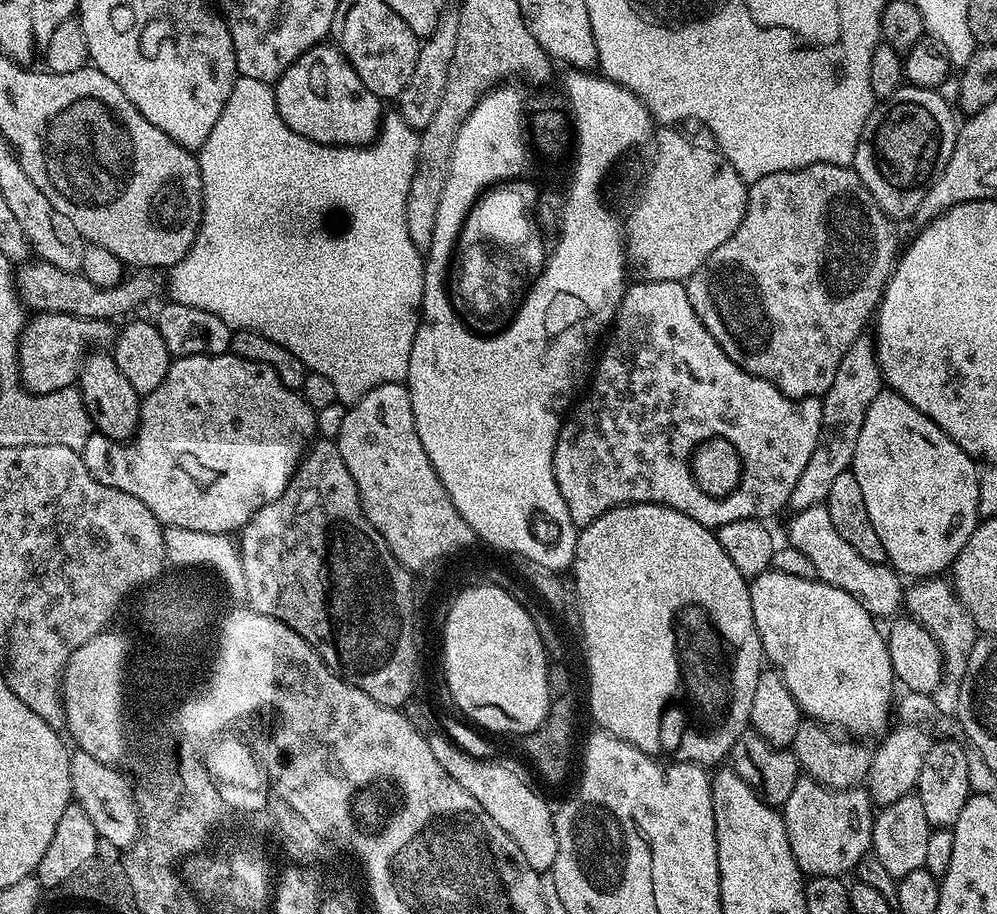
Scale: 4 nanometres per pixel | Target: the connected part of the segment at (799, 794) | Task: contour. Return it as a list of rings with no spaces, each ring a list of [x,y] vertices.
[[[802,778],[794,786],[790,798],[782,805],[782,815],[786,834],[790,842],[790,850],[798,862],[800,871],[805,877],[813,876],[839,876],[847,877],[855,869],[856,863],[866,855],[869,855],[872,847],[872,821],[874,819],[874,805],[867,787],[851,788],[850,790],[838,790],[827,788],[816,780]]]

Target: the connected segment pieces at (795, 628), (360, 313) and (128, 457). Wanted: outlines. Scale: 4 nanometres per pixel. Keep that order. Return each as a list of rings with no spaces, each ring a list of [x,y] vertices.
[[[769,570],[751,581],[750,606],[754,610],[754,626],[758,626],[758,638],[762,642],[765,661],[778,673],[782,678],[782,682],[786,682],[786,690],[790,690],[790,694],[794,694],[801,713],[805,717],[811,718],[825,726],[831,726],[836,730],[847,730],[856,738],[868,738],[864,736],[876,736],[875,738],[880,738],[889,731],[890,723],[888,724],[888,715],[891,717],[894,712],[894,696],[892,700],[894,677],[892,674],[888,642],[882,628],[876,625],[879,624],[877,617],[872,616],[866,610],[866,606],[858,598],[854,598],[854,594],[850,594],[846,590],[838,590],[838,586],[830,586],[821,580],[793,578],[791,574],[782,574],[775,570]]]
[[[237,75],[230,90],[230,98],[226,98],[226,106],[222,106],[222,114],[218,114],[214,130],[210,130],[210,138],[206,138],[206,142],[198,149],[204,195],[200,233],[196,235],[188,253],[167,273],[167,299],[174,304],[210,310],[210,314],[218,314],[218,318],[222,318],[222,322],[226,322],[230,329],[257,332],[262,334],[262,338],[270,338],[270,342],[278,342],[278,346],[286,346],[286,350],[297,356],[309,372],[323,374],[334,385],[337,401],[345,406],[357,404],[374,386],[407,381],[410,346],[414,346],[414,334],[420,325],[420,313],[424,306],[425,257],[414,246],[414,242],[410,242],[410,230],[406,230],[406,194],[410,194],[419,145],[419,131],[411,128],[396,110],[383,117],[376,139],[367,146],[341,148],[335,144],[319,144],[310,138],[302,138],[302,134],[294,134],[294,130],[282,122],[273,85]]]
[[[231,354],[177,356],[173,359],[170,370],[166,370],[166,378],[162,378],[158,390],[154,390],[141,399],[140,425],[136,428],[134,439],[123,444],[105,436],[93,434],[82,450],[84,465],[86,470],[90,470],[95,480],[102,482],[102,486],[110,486],[114,490],[122,490],[138,498],[138,502],[142,502],[142,506],[146,506],[146,510],[150,510],[150,514],[154,514],[154,518],[158,518],[161,525],[181,527],[182,530],[236,534],[247,526],[250,518],[258,514],[258,510],[262,510],[262,506],[274,502],[274,498],[278,498],[282,490],[286,490],[290,478],[295,474],[297,466],[304,458],[304,453],[310,447],[310,441],[317,435],[316,413],[317,409],[311,408],[297,389],[286,386],[282,378],[278,378],[278,374],[270,370],[270,366],[262,366],[258,362],[250,362],[246,358],[238,358]]]

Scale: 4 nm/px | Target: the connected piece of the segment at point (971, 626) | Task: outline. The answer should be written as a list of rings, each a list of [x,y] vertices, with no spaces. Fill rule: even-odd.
[[[924,578],[919,582],[907,585],[904,593],[903,611],[916,620],[940,644],[944,655],[944,674],[950,681],[959,682],[966,674],[966,662],[970,658],[970,650],[976,645],[978,629],[972,621],[972,615],[962,606],[956,596],[956,589],[944,578]]]

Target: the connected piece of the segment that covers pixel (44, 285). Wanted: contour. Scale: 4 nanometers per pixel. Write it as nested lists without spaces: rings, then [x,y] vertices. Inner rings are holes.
[[[39,258],[19,265],[15,269],[14,279],[16,281],[16,292],[20,296],[20,303],[24,305],[25,309],[31,310],[33,313],[70,314],[87,320],[106,320],[109,322],[116,322],[119,316],[125,315],[124,317],[127,317],[132,314],[127,314],[127,312],[132,312],[135,308],[140,308],[143,304],[150,303],[159,294],[160,288],[162,292],[162,276],[156,270],[133,271],[131,274],[125,275],[120,284],[103,288],[102,286],[94,286],[94,283],[90,282],[89,278],[86,278],[81,271],[58,270],[58,266],[47,264],[46,261]]]

